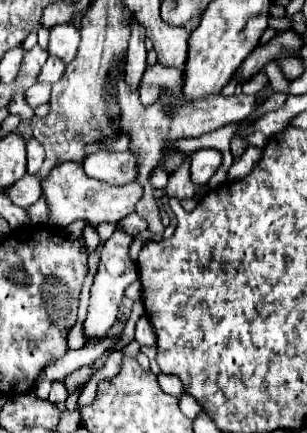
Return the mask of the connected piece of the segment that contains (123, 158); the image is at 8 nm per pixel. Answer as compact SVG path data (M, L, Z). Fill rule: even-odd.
M96 152L84 160L84 172L114 186L130 184L138 178L138 158L132 152Z

